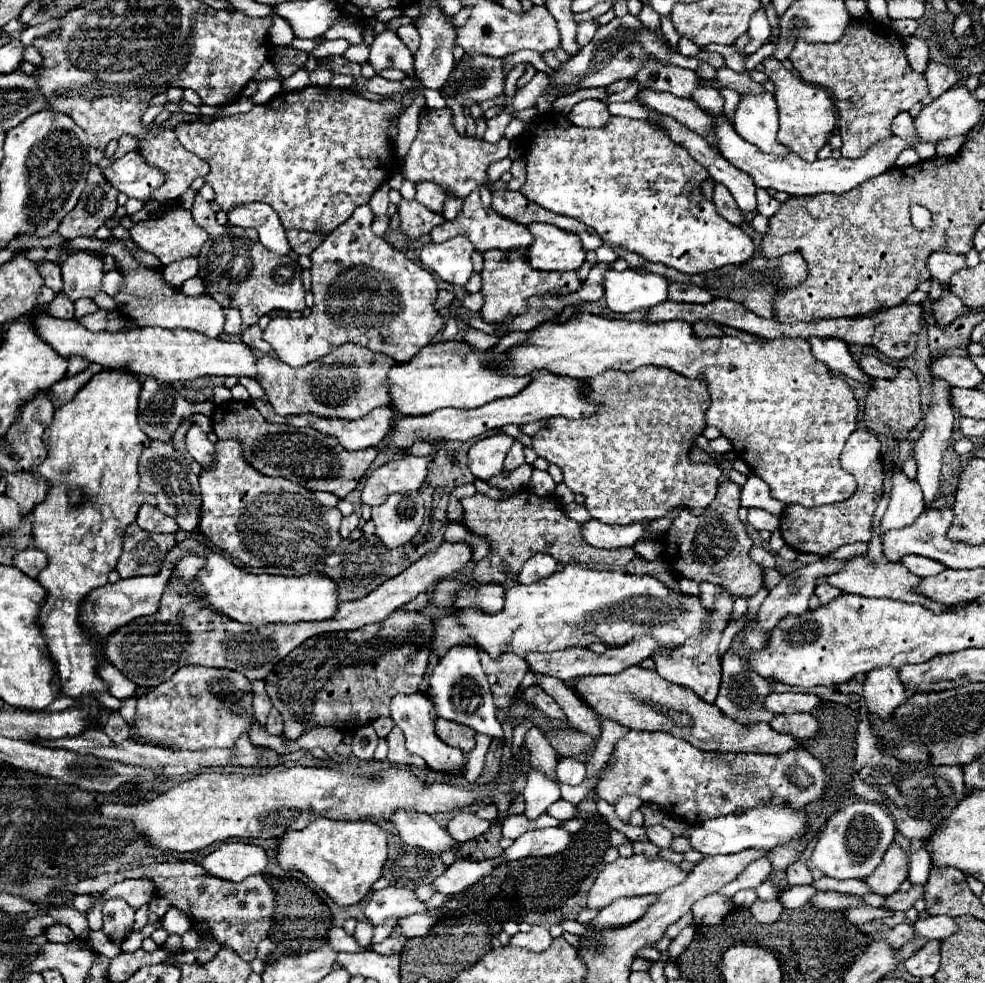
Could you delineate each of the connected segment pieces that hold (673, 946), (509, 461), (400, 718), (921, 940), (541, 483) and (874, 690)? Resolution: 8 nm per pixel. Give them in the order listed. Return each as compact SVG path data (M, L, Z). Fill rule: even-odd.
M692 925L683 929L680 934L671 941L669 946L669 956L676 958L690 945L694 939L696 926Z
M519 441L513 443L513 447L511 447L511 451L507 453L507 459L505 459L505 471L513 471L513 469L517 469L519 465L525 463L523 449L525 449L523 443L519 443Z
M417 691L411 695L395 695L391 699L391 719L395 721L397 727L401 727L401 731L405 733L407 739L407 749L419 757L423 757L427 761L427 765L431 769L437 771L453 771L453 773L463 773L465 767L465 759L463 759L463 751L449 747L447 743L443 743L437 733L435 733L435 721L437 721L437 713L433 707L431 697L425 691Z
M937 915L937 917L925 917L925 919L917 919L915 921L915 933L917 939L911 943L905 943L901 947L901 959L907 959L913 951L917 951L919 947L923 947L929 939L947 939L953 931L957 929L957 921L953 917L947 915Z
M533 469L533 477L531 477L531 491L533 493L537 493L541 497L547 497L547 495L553 495L555 487L557 487L557 483L549 475L549 471Z
M881 667L867 673L863 695L869 711L887 719L895 711L895 707L907 701L911 693L903 689L895 667Z

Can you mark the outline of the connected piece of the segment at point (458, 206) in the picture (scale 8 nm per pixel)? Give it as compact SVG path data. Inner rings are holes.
M447 197L445 207L443 207L443 217L445 219L455 219L463 209L463 201L455 201L455 197Z

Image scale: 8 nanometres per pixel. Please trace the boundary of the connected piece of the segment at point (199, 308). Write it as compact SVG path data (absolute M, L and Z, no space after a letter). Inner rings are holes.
M117 239L107 249L97 251L99 255L111 253L115 257L115 261L121 265L119 271L125 277L125 289L115 297L115 301L119 301L119 305L123 305L121 313L135 319L139 323L139 327L189 329L189 331L197 331L209 339L217 339L223 333L223 323L225 323L225 317L221 311L223 307L207 293L197 295L197 297L187 297L179 289L165 285L159 269L149 269L131 257L133 249L135 249L135 243L131 239L125 239L125 241Z

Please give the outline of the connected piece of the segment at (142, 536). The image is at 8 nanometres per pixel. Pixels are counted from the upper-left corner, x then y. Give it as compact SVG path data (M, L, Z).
M137 523L127 525L123 553L117 561L121 579L137 575L155 575L161 569L165 553L175 545L173 533L147 533Z

